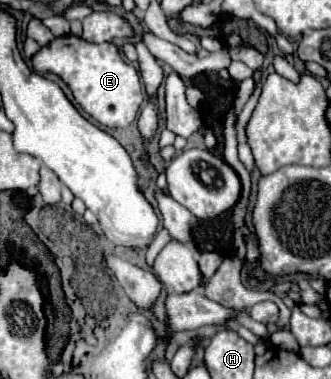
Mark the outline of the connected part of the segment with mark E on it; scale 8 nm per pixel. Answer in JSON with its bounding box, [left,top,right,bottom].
[33,36,143,128]

